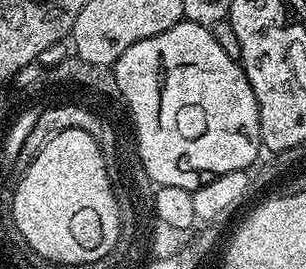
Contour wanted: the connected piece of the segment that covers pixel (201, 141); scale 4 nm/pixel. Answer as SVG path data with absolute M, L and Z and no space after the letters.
M186 21L173 25L173 29L165 29L165 33L157 33L157 37L149 37L145 41L137 41L137 45L129 45L125 53L113 65L117 85L123 94L130 112L130 119L134 123L135 133L139 139L139 155L153 184L164 187L165 185L177 185L177 189L196 191L205 180L213 175L224 175L230 171L247 171L250 163L261 152L259 142L259 106L255 100L253 89L247 80L247 74L242 69L240 60L229 57L221 45L217 45L217 37L213 37L211 28L202 27L196 23Z

